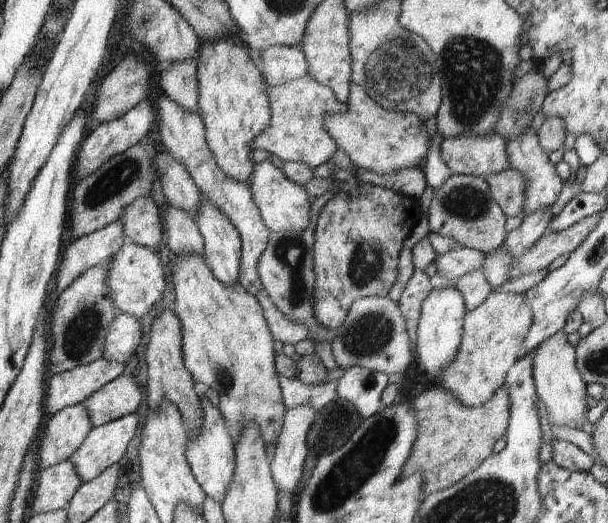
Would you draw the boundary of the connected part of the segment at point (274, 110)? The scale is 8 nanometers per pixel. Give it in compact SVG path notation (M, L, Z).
M308 75L284 82L282 86L268 86L267 97L271 119L268 126L251 142L253 149L270 152L280 160L307 164L311 169L332 161L338 148L334 139L324 130L323 120L328 115L346 112L348 105L340 102L331 88Z

